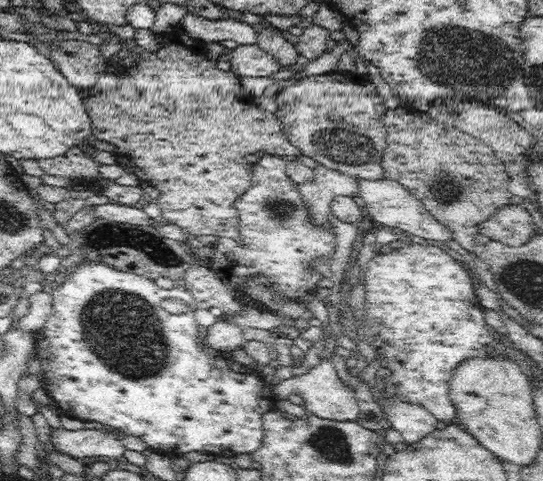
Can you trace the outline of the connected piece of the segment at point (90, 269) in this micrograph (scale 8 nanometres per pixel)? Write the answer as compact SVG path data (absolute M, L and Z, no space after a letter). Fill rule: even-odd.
M83 261L77 265L77 269L59 287L52 291L53 315L47 319L45 327L34 335L38 358L44 379L41 381L44 390L51 396L52 403L63 412L64 415L84 421L98 421L112 428L123 430L127 434L140 437L148 447L152 447L169 456L183 455L189 451L203 451L215 456L232 457L241 453L253 453L261 447L262 439L265 437L263 429L264 413L275 408L279 399L275 396L273 385L267 383L254 367L247 367L235 361L235 357L228 351L213 350L207 345L204 330L200 328L195 320L197 302L189 293L189 290L181 283L175 283L171 289L163 289L157 285L155 280L145 279L131 273L121 273L115 267L105 267L103 263L94 261ZM168 297L182 299L189 306L189 311L182 314L171 314L161 307L161 302Z

